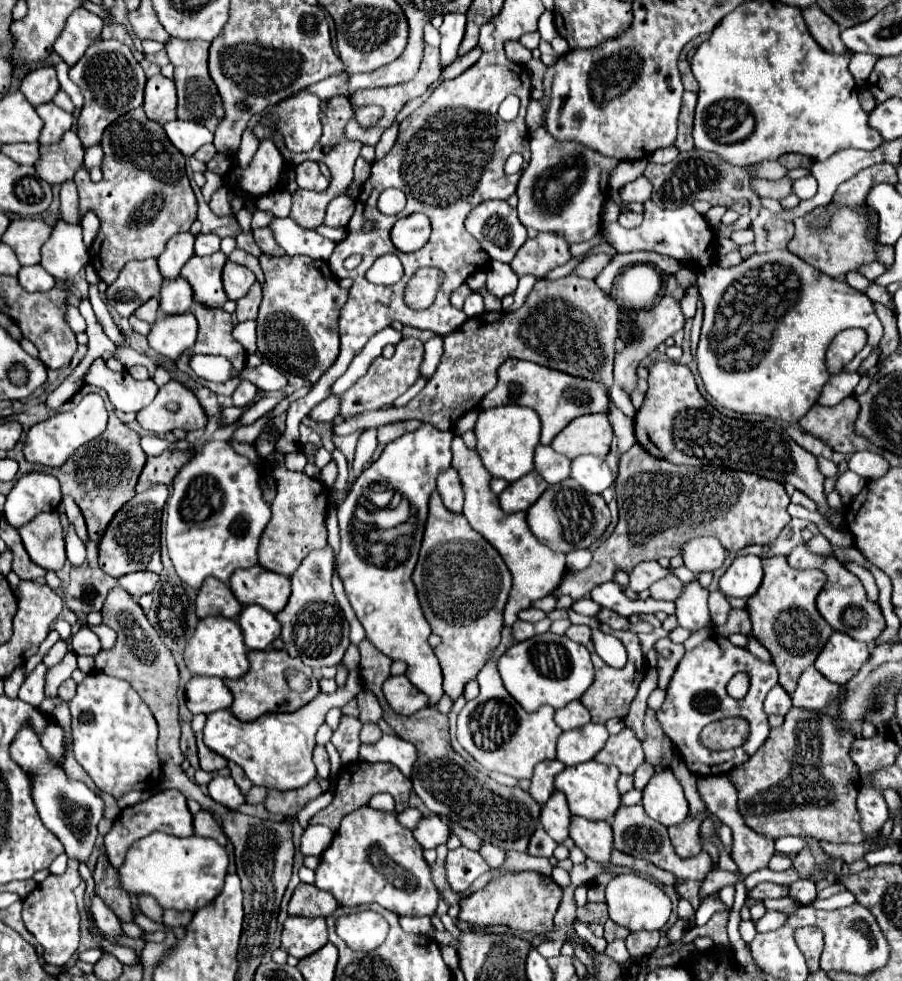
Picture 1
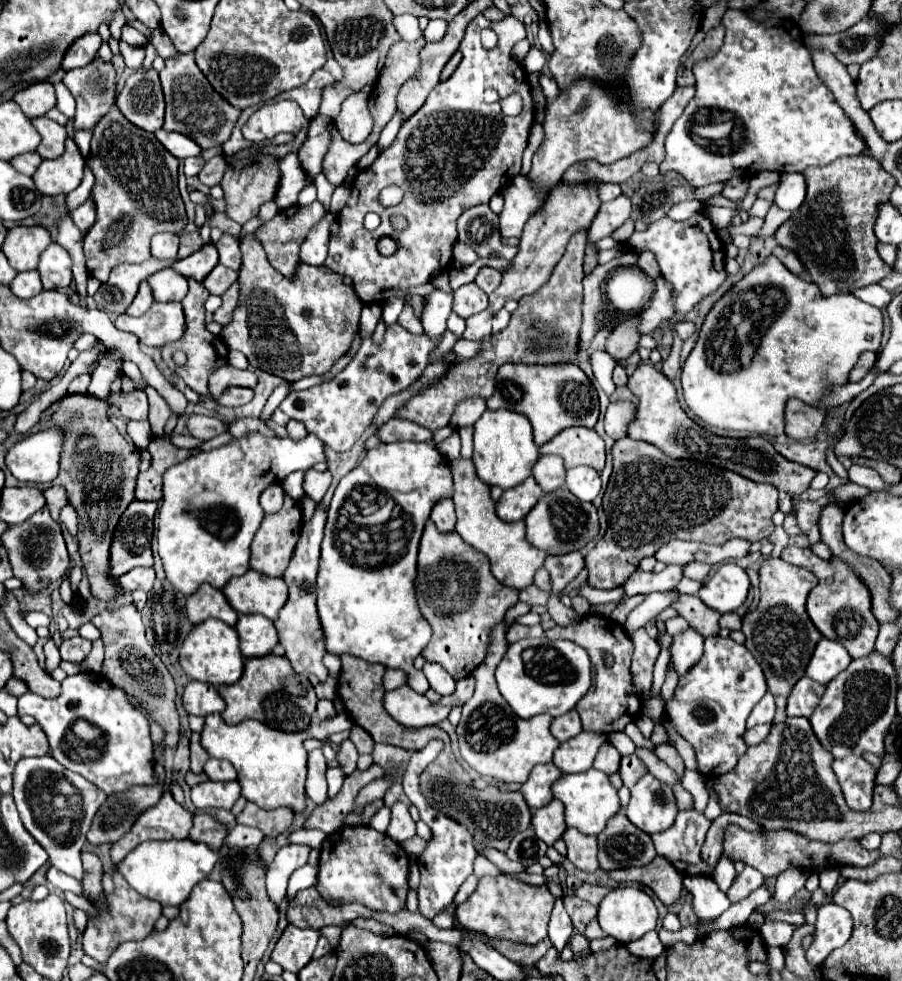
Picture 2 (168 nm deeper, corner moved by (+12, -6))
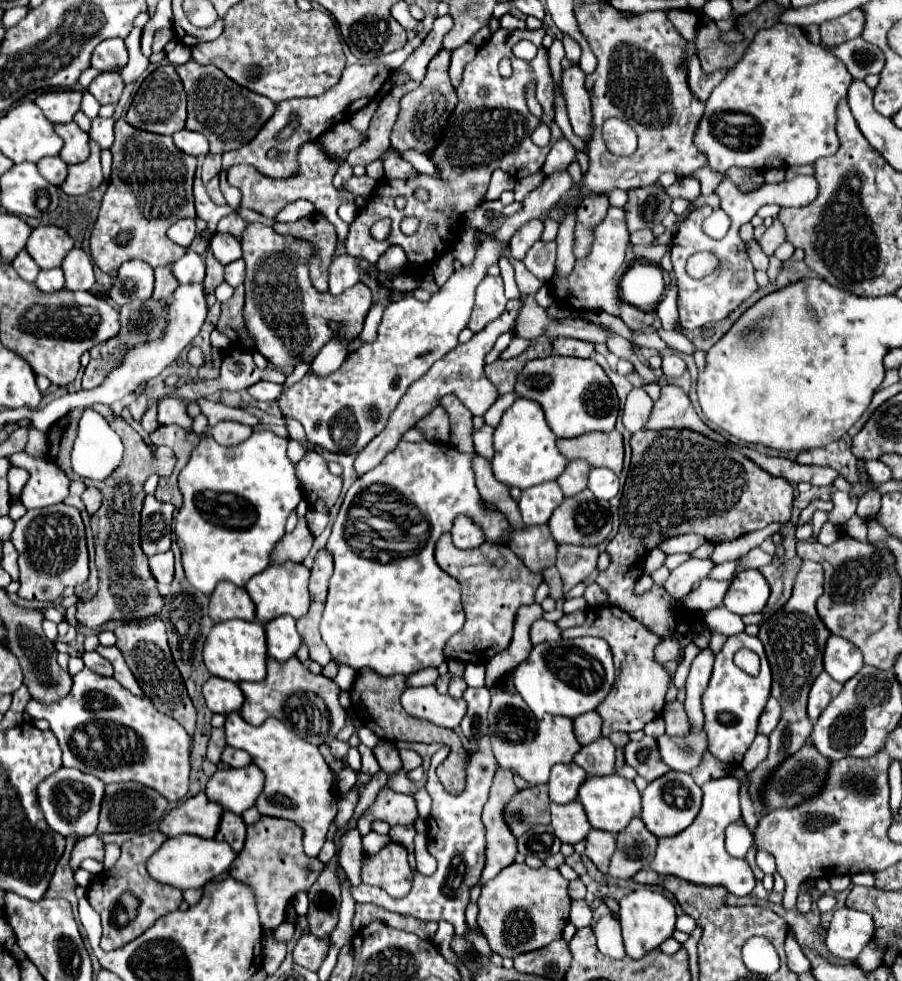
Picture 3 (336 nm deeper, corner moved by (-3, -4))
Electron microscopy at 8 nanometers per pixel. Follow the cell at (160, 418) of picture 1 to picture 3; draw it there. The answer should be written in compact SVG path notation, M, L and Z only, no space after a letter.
M220 421L210 429L210 435L220 445L240 445L250 437L250 433L252 433L252 427L238 421Z

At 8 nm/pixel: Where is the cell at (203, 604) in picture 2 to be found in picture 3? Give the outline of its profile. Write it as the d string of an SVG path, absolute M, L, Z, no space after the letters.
M220 581L220 585L216 585L216 589L212 591L208 615L212 617L214 623L224 619L244 619L244 621L256 619L254 603L248 597L246 589L232 585L228 581Z

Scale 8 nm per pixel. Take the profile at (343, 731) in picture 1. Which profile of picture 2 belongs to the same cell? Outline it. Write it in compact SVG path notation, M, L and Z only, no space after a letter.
M347 739L341 743L341 751L337 753L337 761L341 765L341 769L345 771L345 775L353 773L357 769L357 749L353 747L353 743Z

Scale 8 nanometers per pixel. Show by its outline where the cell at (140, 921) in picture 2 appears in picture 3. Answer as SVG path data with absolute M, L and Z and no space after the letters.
M150 831L146 835L132 837L122 845L122 855L116 861L116 865L112 869L104 869L92 879L86 897L102 917L104 935L102 935L100 947L104 951L114 951L126 945L128 941L134 941L136 937L140 937L140 933L150 929L156 923L156 919L180 907L182 891L154 881L146 871L148 857L164 843L164 839L166 837L160 831Z

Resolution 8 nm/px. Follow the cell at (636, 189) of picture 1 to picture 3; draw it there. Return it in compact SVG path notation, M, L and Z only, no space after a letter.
M610 207L606 219L594 229L594 243L592 251L582 259L576 261L574 271L566 279L554 277L554 297L556 303L566 307L566 301L576 311L606 311L618 315L618 289L614 285L614 275L624 263L624 255L630 243L630 233L626 227L626 213L622 207Z

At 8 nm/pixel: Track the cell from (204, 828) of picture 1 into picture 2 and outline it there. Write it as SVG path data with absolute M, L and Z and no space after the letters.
M209 813L195 815L193 829L191 829L191 839L193 841L207 843L213 851L219 851L225 837L227 837L227 827L223 823L219 823L215 817L211 817Z

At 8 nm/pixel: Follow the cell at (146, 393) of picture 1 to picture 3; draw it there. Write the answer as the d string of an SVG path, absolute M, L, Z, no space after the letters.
M162 399L158 405L158 423L160 425L178 425L186 431L192 431L192 418L187 413L187 405L178 399Z

